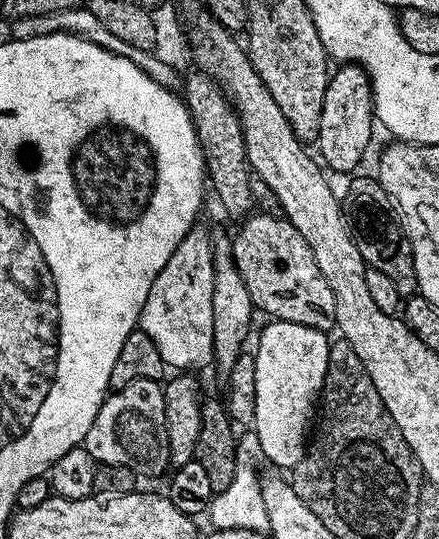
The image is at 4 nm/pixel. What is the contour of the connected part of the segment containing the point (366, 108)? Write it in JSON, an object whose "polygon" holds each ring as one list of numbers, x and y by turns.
{"polygon":[[352,63,334,68,329,78,327,95,323,95,323,119,319,119,319,135,315,142,316,152,324,168,334,169,337,173,351,172,369,149,373,125,375,129,373,89,369,86,368,73,360,65]]}

